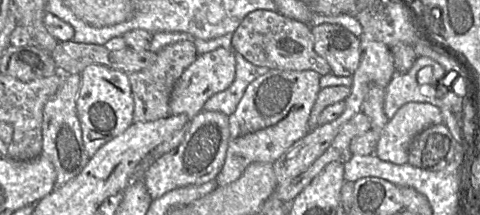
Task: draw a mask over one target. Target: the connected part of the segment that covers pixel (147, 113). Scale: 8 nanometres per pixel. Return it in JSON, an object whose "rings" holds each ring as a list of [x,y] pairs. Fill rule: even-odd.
{"rings":[[[180,41],[162,48],[155,62],[141,71],[128,74],[134,99],[134,122],[150,122],[170,115],[169,100],[173,88],[184,71],[196,60],[198,54],[190,41]]]}

